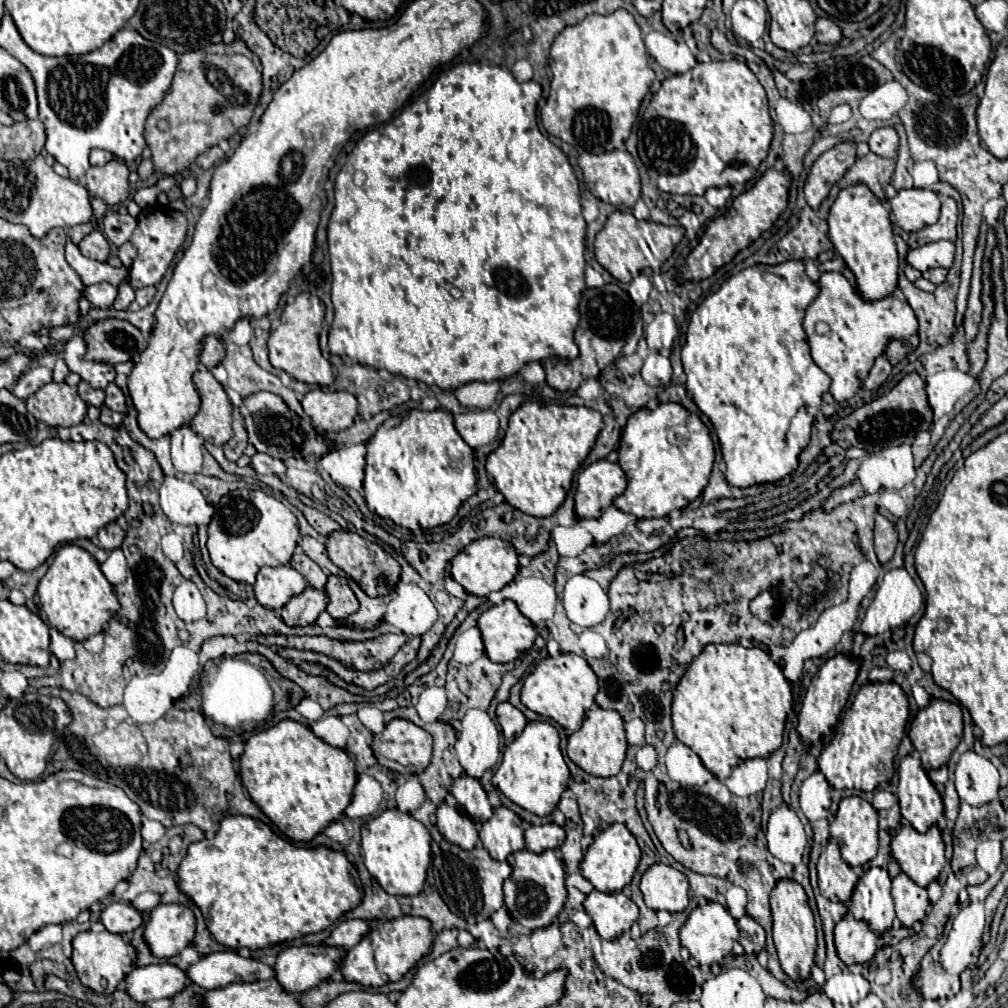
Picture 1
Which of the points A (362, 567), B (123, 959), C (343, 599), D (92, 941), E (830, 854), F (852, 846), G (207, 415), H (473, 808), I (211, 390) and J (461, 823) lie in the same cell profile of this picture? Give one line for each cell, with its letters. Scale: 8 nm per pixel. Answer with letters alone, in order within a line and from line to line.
A
B D
C
E
F
G I
H
J

